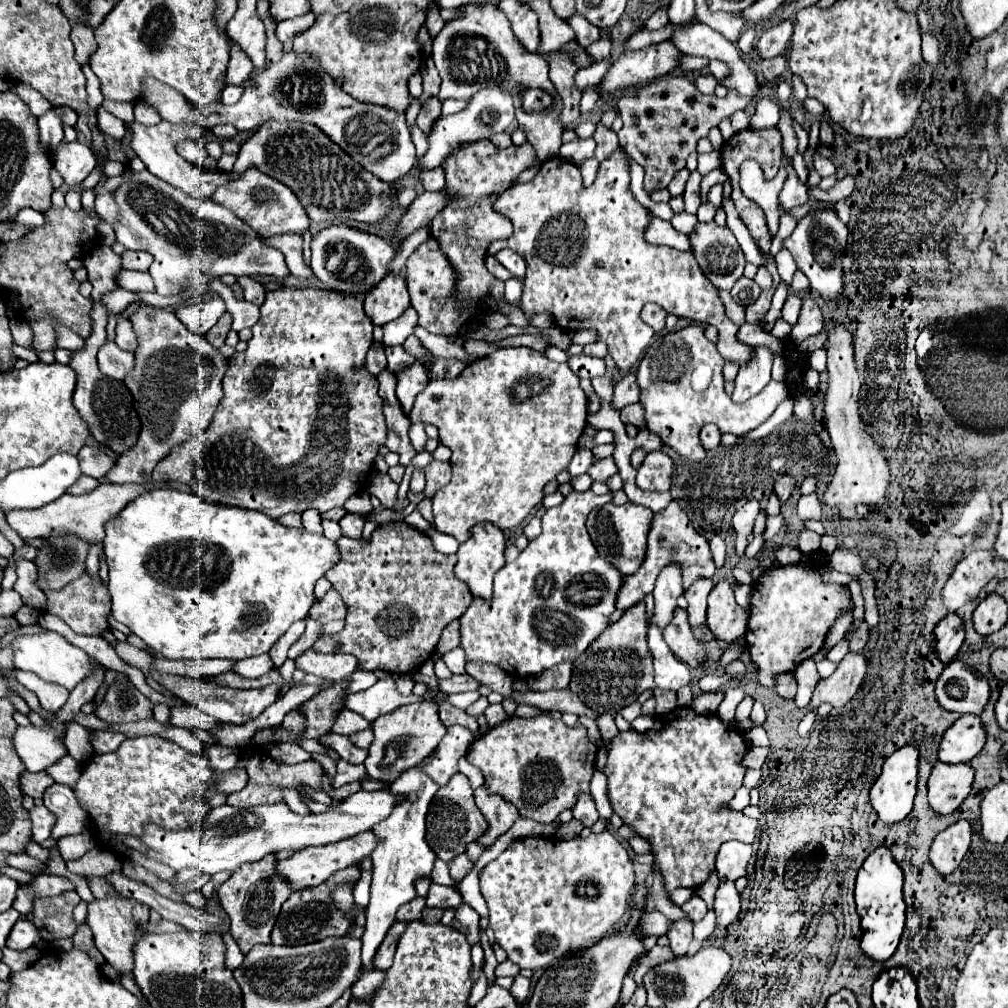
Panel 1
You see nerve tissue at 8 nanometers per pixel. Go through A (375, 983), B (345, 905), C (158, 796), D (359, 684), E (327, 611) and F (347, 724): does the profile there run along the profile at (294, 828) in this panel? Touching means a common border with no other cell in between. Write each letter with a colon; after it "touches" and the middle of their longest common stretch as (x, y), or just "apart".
A: touches (391, 811)
B: apart
C: touches (165, 829)
D: apart
E: apart
F: apart

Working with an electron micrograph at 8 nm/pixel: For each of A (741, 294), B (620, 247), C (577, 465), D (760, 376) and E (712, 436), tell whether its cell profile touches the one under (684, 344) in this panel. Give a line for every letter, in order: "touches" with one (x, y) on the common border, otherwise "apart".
A: apart
B: touches (646, 348)
C: apart
D: touches (751, 397)
E: touches (701, 429)

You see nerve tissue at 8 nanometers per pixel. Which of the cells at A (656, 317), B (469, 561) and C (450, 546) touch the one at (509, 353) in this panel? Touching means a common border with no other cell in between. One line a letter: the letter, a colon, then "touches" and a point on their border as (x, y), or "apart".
A: apart
B: touches (483, 522)
C: touches (446, 534)

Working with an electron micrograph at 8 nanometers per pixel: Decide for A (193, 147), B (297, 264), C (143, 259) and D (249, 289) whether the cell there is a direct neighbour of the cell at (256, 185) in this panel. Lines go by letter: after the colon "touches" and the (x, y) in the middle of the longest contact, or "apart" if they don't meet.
A: apart
B: touches (280, 234)
C: apart
D: apart

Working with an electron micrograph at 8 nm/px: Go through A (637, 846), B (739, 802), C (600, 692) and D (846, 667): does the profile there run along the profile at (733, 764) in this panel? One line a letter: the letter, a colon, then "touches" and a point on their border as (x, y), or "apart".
A: touches (647, 842)
B: touches (731, 800)
C: touches (666, 712)
D: apart

